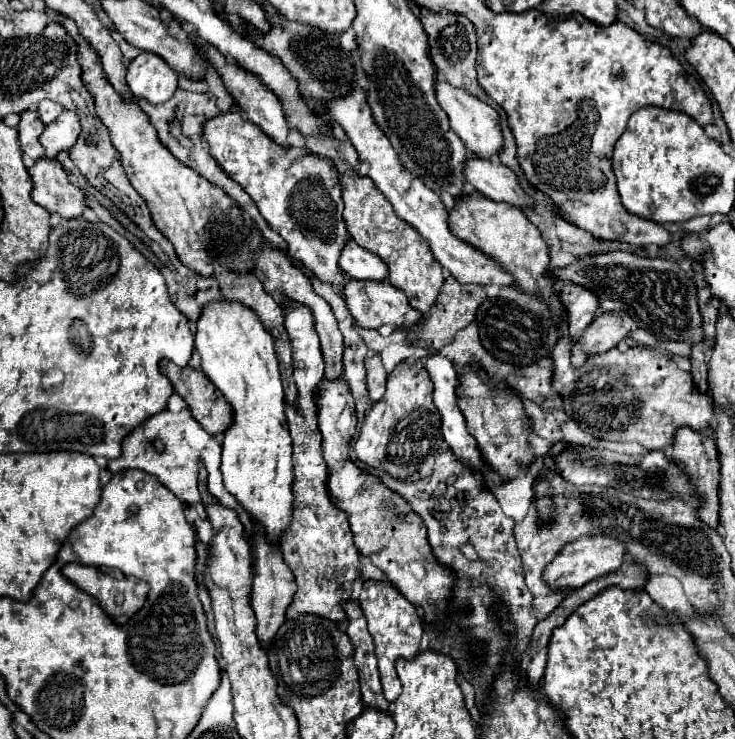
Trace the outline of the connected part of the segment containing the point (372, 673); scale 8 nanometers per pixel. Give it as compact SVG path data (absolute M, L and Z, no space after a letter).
M350 601L344 605L344 611L348 615L348 637L354 643L354 661L358 667L360 675L360 691L362 691L362 701L366 707L374 707L382 713L390 711L390 703L382 695L382 685L380 685L380 673L378 673L378 663L374 655L374 643L372 637L366 629L366 619L358 603Z

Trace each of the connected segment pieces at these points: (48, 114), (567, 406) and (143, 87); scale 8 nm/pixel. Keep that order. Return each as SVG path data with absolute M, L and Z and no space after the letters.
M42 101L40 105L38 105L38 115L40 115L40 119L48 125L48 123L52 123L60 113L62 113L62 105L58 105L58 103L54 103L54 101Z
M566 335L554 347L552 387L560 393L566 415L572 421L576 421L582 431L606 441L638 441L644 449L658 449L658 451L674 443L674 433L680 427L690 427L698 433L712 435L712 421L714 421L712 397L700 393L690 373L682 371L666 353L660 353L656 349L646 349L646 347L628 347L626 351L614 347L606 353L588 357L584 367L574 369L570 365L570 347L572 347L572 339Z
M146 51L132 59L126 81L136 99L142 97L150 103L164 103L178 89L178 73L162 57Z

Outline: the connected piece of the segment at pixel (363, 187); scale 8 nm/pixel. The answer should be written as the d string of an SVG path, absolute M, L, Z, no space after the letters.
M350 169L340 177L340 183L344 199L344 221L350 237L360 247L376 253L388 265L388 281L406 293L414 309L418 309L420 313L430 311L444 283L442 267L430 253L430 245L422 241L420 233L412 225L406 225L406 221L402 221L394 213L390 201L386 201L386 197L382 197L382 193L374 189L374 181L370 181L370 177L360 177Z

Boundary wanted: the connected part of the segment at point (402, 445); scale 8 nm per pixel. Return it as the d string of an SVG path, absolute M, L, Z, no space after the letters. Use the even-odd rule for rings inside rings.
M374 355L372 359L366 361L366 371L368 371L366 375L368 393L374 405L362 423L358 441L354 445L354 453L362 463L382 469L394 479L404 481L410 475L414 475L418 467L424 463L424 459L436 453L444 443L440 431L440 413L432 403L432 381L420 359L414 363L404 361L396 365L396 369L390 375L386 375L380 357ZM386 377L388 377L388 385L386 385Z

